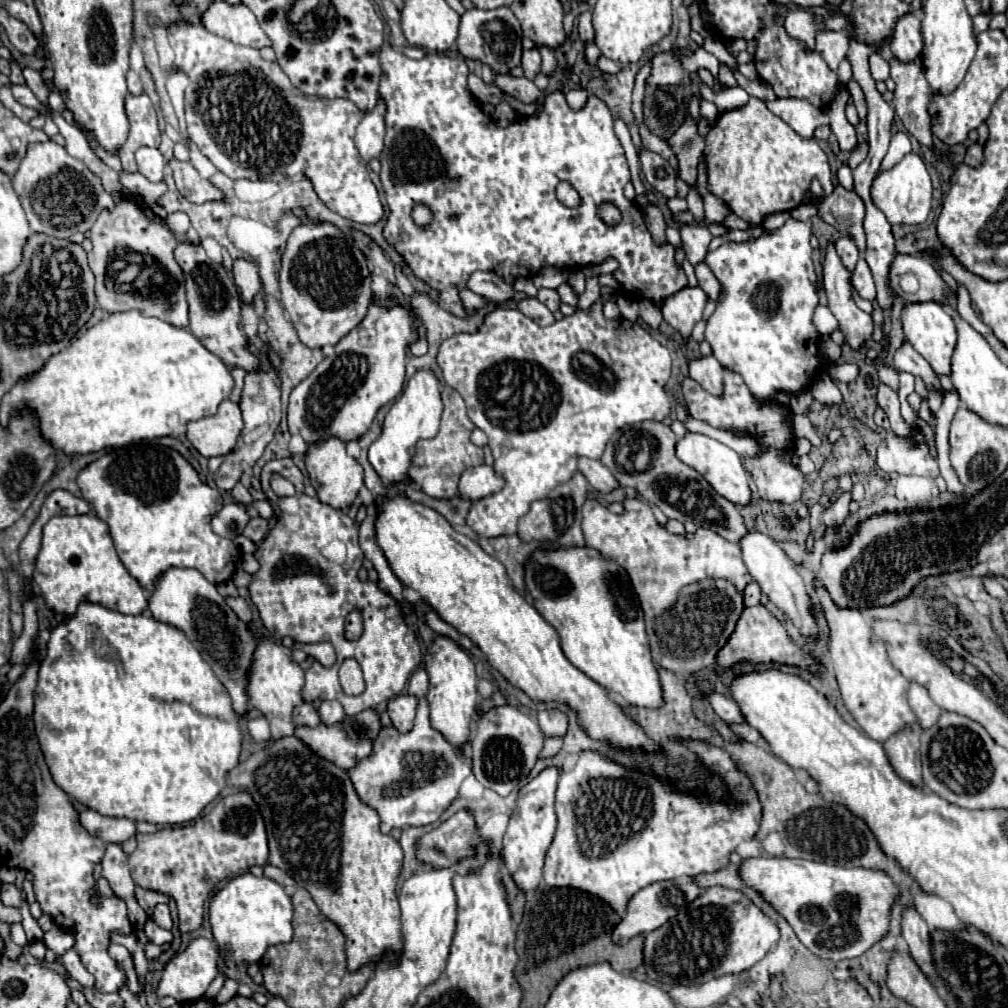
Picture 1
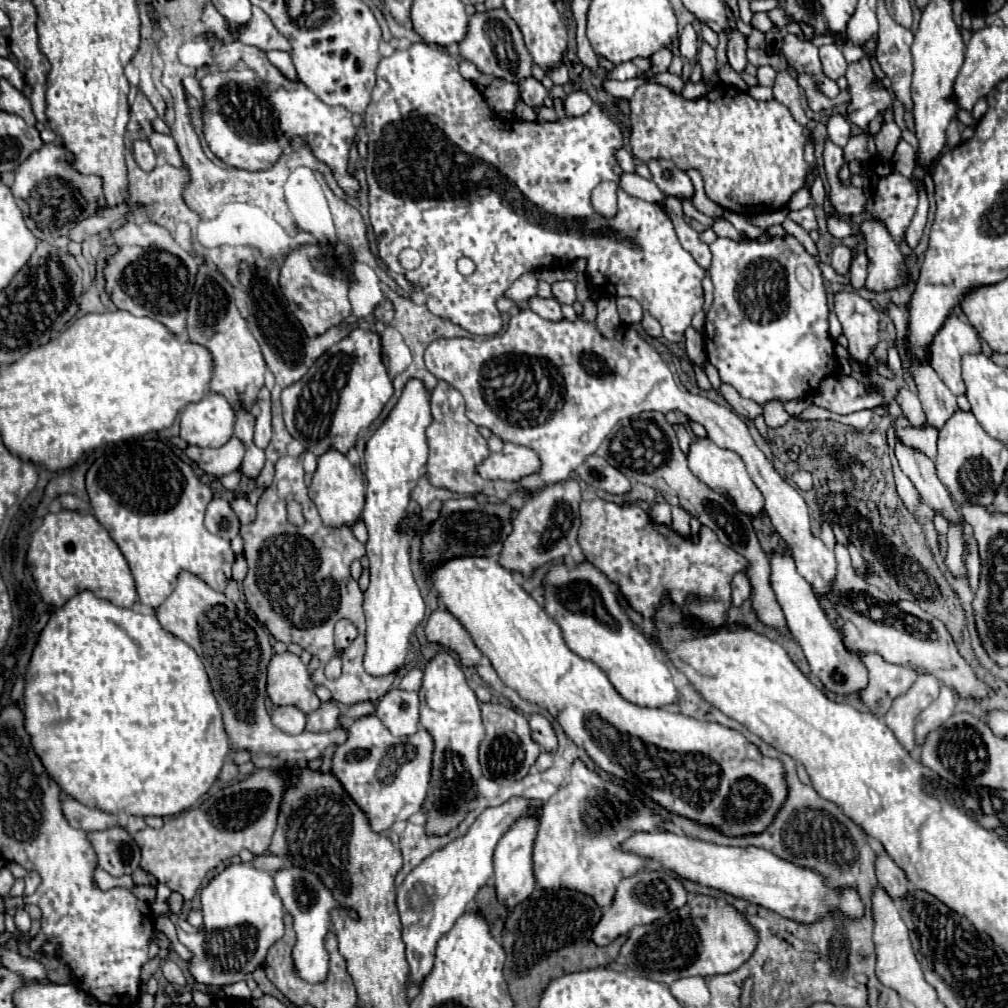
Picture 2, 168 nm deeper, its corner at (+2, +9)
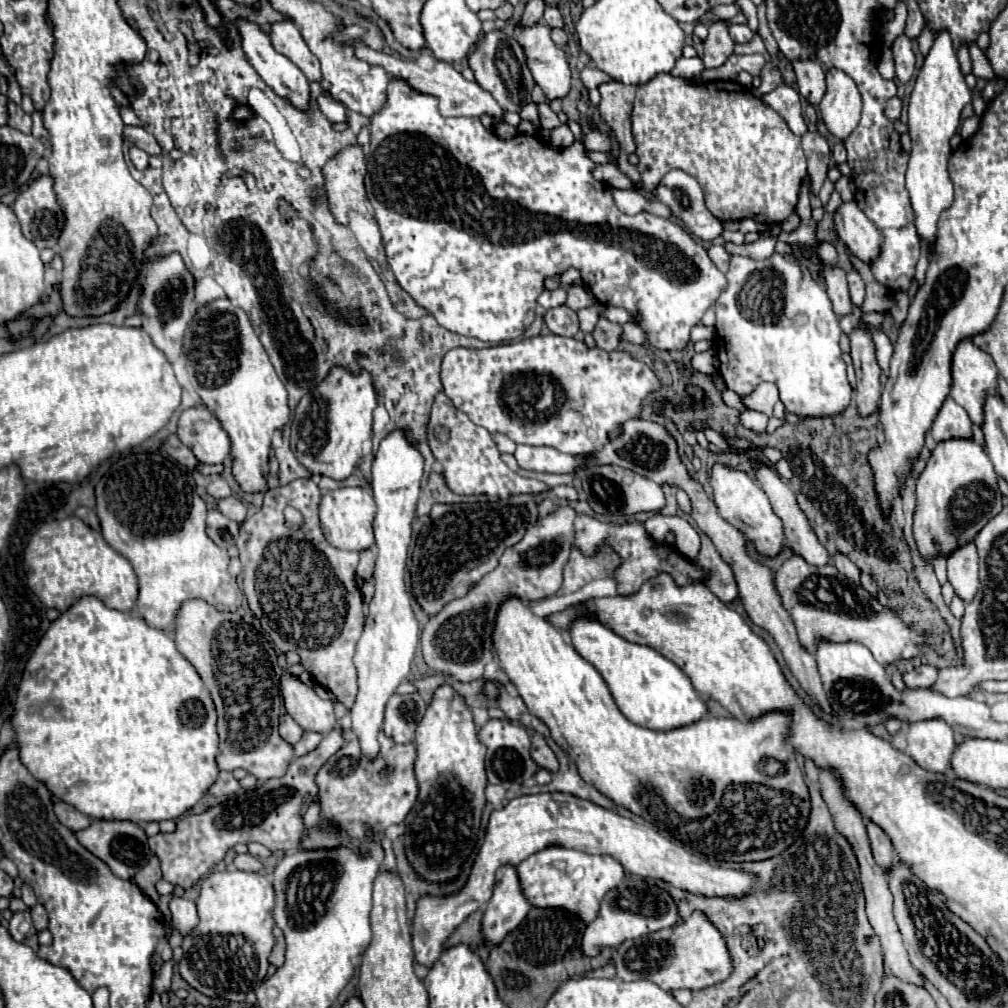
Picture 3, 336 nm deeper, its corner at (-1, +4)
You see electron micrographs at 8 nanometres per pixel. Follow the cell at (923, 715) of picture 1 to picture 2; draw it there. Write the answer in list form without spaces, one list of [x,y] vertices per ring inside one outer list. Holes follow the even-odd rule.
[[[941,687],[939,697],[925,709],[921,711],[919,719],[917,719],[917,727],[915,727],[915,737],[917,737],[917,745],[923,743],[925,735],[937,727],[941,727],[941,723],[955,711],[955,695],[949,687]]]

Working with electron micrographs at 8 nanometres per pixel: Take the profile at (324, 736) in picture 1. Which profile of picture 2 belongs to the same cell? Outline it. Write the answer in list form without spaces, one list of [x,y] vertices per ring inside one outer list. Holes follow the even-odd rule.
[[[183,571],[177,577],[177,587],[155,609],[155,615],[163,629],[189,643],[201,657],[211,679],[213,693],[223,711],[223,723],[229,741],[237,751],[249,749],[255,767],[269,767],[273,761],[271,757],[281,761],[313,761],[323,757],[329,745],[345,743],[347,729],[343,725],[323,733],[303,731],[299,735],[289,735],[271,723],[271,717],[265,709],[265,669],[273,655],[269,635],[263,629],[257,633],[247,623],[241,623],[235,603],[223,593],[217,593],[205,581],[189,575],[189,571]]]

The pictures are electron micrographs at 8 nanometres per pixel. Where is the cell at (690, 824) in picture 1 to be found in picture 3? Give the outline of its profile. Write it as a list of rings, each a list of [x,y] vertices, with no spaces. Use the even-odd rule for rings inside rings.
[[[548,846],[546,850],[540,850],[540,852],[528,856],[526,860],[522,860],[516,866],[516,872],[518,872],[520,888],[522,888],[526,900],[532,906],[536,906],[536,908],[562,908],[562,910],[568,910],[568,912],[580,916],[584,922],[592,922],[596,918],[600,900],[604,898],[604,894],[608,890],[616,888],[616,884],[624,878],[624,868],[614,858],[610,858],[610,856],[592,856],[592,854],[586,854],[586,852],[562,848],[562,846]]]

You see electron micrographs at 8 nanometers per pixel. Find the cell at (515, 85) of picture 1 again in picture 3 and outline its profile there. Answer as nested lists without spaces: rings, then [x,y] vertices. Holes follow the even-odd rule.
[[[544,102],[544,104],[538,104],[538,114],[540,114],[540,124],[544,130],[552,130],[552,128],[558,128],[560,126],[560,120],[558,116],[550,110],[550,106]]]

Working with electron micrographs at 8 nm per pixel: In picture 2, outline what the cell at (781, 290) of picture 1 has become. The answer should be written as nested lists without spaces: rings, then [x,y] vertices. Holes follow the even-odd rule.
[[[785,235],[785,237],[771,237],[769,241],[751,241],[751,239],[743,239],[743,241],[733,241],[733,239],[725,239],[725,237],[717,237],[711,245],[709,245],[711,253],[713,253],[713,261],[709,267],[709,277],[713,281],[713,305],[707,313],[705,319],[705,351],[707,351],[707,359],[717,367],[719,377],[723,383],[729,383],[737,389],[737,393],[745,399],[753,399],[759,405],[767,403],[769,399],[793,399],[799,395],[813,395],[819,387],[819,383],[827,377],[833,375],[833,371],[837,371],[837,359],[835,359],[835,341],[829,335],[829,323],[827,323],[827,293],[825,293],[825,285],[823,285],[823,275],[821,269],[815,261],[813,255],[809,255],[805,251],[805,247],[793,237],[793,235]]]

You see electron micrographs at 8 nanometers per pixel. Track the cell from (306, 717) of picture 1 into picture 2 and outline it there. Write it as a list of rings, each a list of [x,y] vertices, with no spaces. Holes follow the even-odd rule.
[[[289,705],[289,707],[277,707],[277,709],[273,711],[271,719],[273,719],[273,723],[275,723],[281,731],[291,733],[291,735],[305,731],[305,723],[307,723],[305,711],[301,711],[299,707],[293,707],[293,705]]]

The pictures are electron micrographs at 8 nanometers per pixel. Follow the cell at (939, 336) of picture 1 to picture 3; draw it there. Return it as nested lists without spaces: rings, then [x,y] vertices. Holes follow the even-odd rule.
[[[962,340],[954,352],[952,358],[952,392],[950,396],[954,398],[956,404],[960,404],[970,420],[978,426],[982,426],[984,422],[984,400],[988,396],[996,396],[998,394],[998,370],[996,364],[992,360],[990,354],[986,354],[984,350],[980,350],[978,346],[972,344],[972,340]]]

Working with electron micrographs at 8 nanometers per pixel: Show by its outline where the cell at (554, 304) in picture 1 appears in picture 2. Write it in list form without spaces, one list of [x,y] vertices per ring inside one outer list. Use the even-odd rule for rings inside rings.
[[[555,281],[551,285],[553,289],[553,297],[559,301],[559,303],[573,303],[575,301],[575,285],[571,281]]]

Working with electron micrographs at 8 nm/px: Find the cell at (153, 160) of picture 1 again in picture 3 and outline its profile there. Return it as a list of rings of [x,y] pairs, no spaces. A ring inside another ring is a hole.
[[[136,146],[130,148],[130,160],[132,160],[132,164],[134,164],[138,170],[148,168],[148,154],[146,154],[144,150],[136,148]]]

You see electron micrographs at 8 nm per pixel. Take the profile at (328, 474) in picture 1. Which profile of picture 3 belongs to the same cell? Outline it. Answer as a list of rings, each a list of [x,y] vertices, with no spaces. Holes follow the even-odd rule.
[[[360,486],[354,488],[340,488],[332,490],[328,494],[330,498],[322,498],[320,502],[320,522],[322,532],[326,540],[340,550],[354,550],[362,552],[374,546],[374,532],[372,532],[372,520],[376,516],[376,504],[370,492],[366,492]]]

